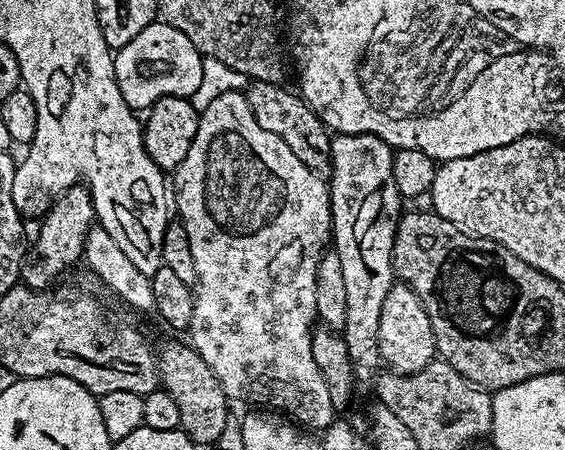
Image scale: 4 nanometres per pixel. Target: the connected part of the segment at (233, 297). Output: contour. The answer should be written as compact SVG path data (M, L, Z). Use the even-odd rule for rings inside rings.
M230 90L219 96L205 111L200 112L198 132L194 132L194 144L190 144L190 152L186 152L186 160L174 171L176 178L176 194L174 190L174 210L178 220L186 228L186 237L190 240L190 256L194 256L194 272L196 284L194 293L194 316L190 316L190 324L186 331L187 341L193 350L210 364L210 372L218 376L218 384L222 384L222 392L233 402L249 402L252 408L267 408L281 415L289 414L293 423L299 424L309 432L323 432L332 425L338 411L332 406L330 391L326 388L326 380L322 380L322 372L318 372L318 364L314 364L312 355L312 331L317 321L314 304L314 284L318 276L320 255L325 253L332 236L332 202L328 198L329 183L321 175L302 164L291 152L289 145L279 139L273 132L262 130L258 120L254 118L250 104L239 90Z

